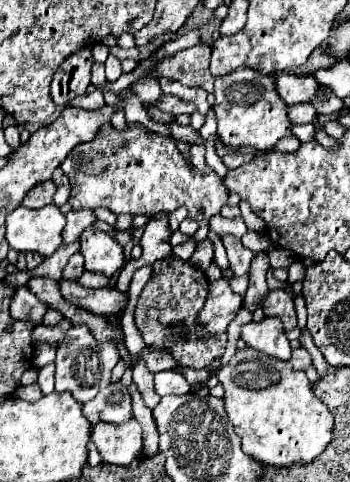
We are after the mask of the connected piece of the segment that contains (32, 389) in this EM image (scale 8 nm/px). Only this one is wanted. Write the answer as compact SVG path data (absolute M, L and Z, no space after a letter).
M32 383L28 387L20 387L16 389L16 399L26 399L26 401L38 401L42 397L42 391L40 391L40 385L38 383Z

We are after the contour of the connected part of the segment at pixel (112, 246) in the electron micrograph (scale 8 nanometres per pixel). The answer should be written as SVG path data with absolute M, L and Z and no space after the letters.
M88 227L82 231L80 253L86 261L86 271L100 271L112 277L124 265L122 245L96 227Z

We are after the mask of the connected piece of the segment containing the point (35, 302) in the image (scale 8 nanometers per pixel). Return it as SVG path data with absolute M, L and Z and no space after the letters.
M18 287L18 289L14 291L14 295L12 295L10 315L12 315L14 319L40 325L44 313L46 313L46 309L48 309L48 307L44 305L44 301L40 301L38 297L34 297L28 287Z

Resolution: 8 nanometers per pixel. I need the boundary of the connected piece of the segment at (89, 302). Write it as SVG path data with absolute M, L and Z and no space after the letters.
M60 279L60 293L64 299L68 299L74 305L80 305L82 309L88 309L92 313L100 313L100 315L122 315L124 307L126 307L126 295L116 291L116 289L90 289L90 287L82 287L76 281L68 281L68 279Z

